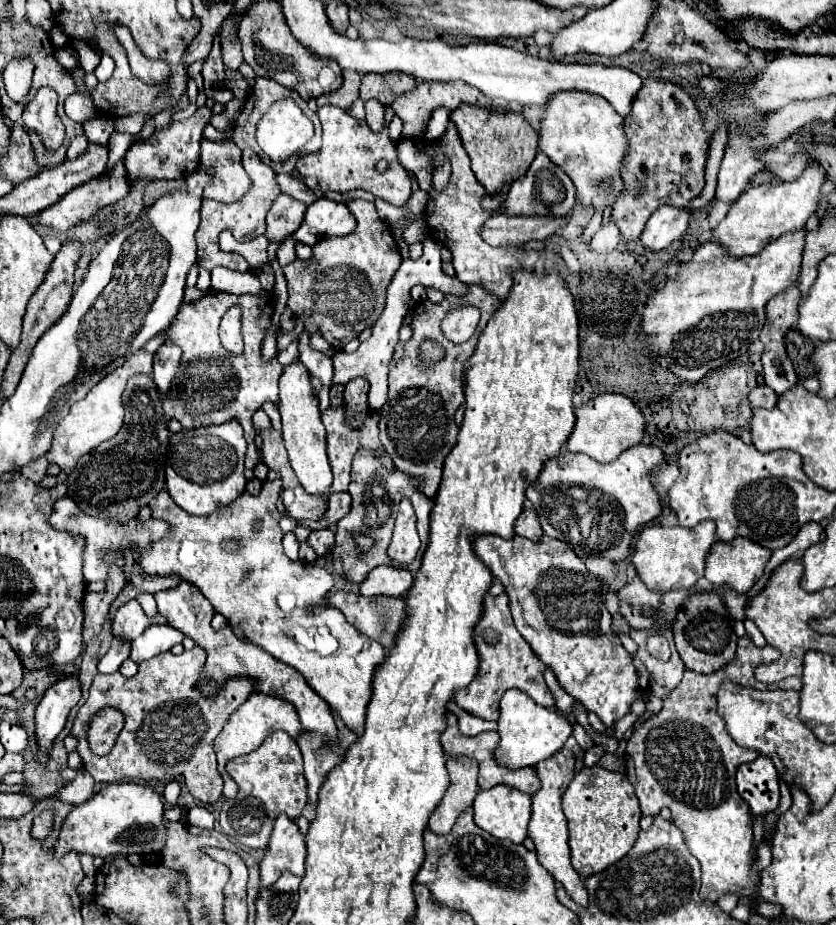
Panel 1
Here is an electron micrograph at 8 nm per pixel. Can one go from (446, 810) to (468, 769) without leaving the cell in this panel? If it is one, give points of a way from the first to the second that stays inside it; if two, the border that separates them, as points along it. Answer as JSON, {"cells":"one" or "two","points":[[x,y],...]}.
{"cells":"one","points":[[458,790]]}

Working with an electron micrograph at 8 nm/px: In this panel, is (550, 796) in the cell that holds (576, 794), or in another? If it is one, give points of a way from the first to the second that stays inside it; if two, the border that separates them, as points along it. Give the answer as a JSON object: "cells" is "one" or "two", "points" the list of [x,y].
{"cells":"two","points":[[579,874],[574,870],[571,863],[569,828],[561,807],[561,799],[564,792],[568,789],[570,782],[585,767]]}

